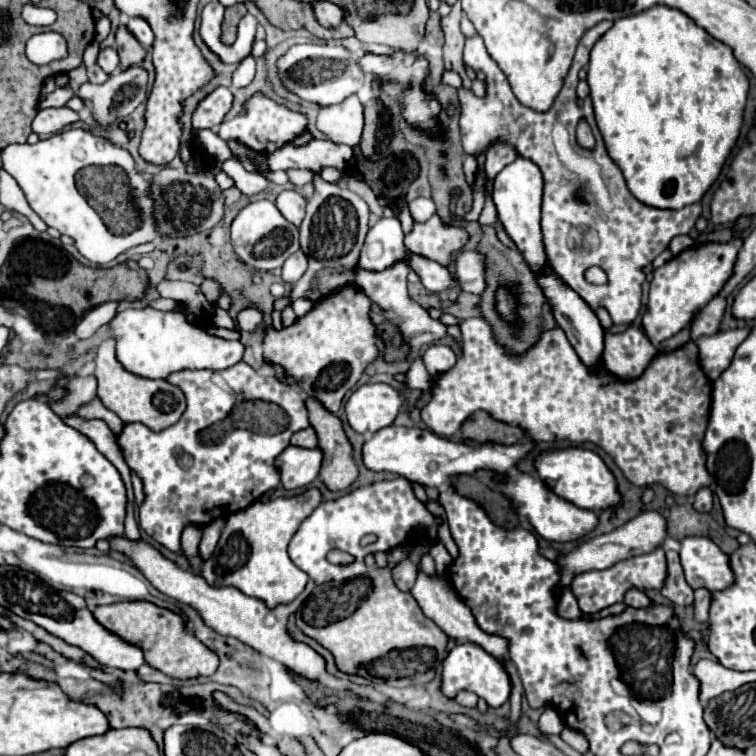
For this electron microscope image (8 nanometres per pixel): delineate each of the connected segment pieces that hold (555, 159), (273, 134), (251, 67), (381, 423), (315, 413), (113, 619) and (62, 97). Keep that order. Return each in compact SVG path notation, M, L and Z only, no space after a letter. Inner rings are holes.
M602 21L602 23L598 23L598 25L594 25L594 27L592 27L592 29L588 29L588 31L586 31L586 33L584 33L584 37L582 37L582 41L580 41L580 45L578 45L578 51L576 51L576 55L574 55L574 63L572 63L572 71L570 71L570 73L568 73L568 77L566 77L566 81L564 81L564 87L562 87L562 91L560 91L560 93L556 97L552 107L548 111L546 111L546 113L536 113L536 111L534 111L534 109L528 109L528 107L524 107L524 105L522 105L522 103L520 103L520 101L518 101L518 99L516 99L516 95L514 95L514 93L512 93L512 89L510 89L510 83L508 83L508 79L506 79L506 75L504 75L504 73L502 73L502 71L500 71L500 67L498 67L498 63L496 63L496 61L494 61L494 59L492 59L492 57L490 57L490 55L488 55L488 51L486 51L486 47L484 47L484 41L482 41L482 39L480 39L480 35L474 35L474 37L468 37L468 39L466 39L466 47L464 47L464 63L466 63L466 65L468 65L468 67L472 67L472 69L480 69L480 71L482 71L482 73L484 73L484 75L486 75L486 79L484 79L484 83L486 83L486 95L484 95L484 97L476 97L476 95L474 95L470 89L468 90L468 89L465 89L463 87L458 89L458 99L460 99L460 135L462 135L462 147L464 147L464 153L466 153L466 155L480 155L480 153L482 153L482 151L488 151L488 149L490 149L490 147L494 147L494 145L498 145L498 143L506 143L506 145L512 145L512 147L514 147L514 149L516 149L516 151L518 151L518 155L520 155L520 157L526 157L526 159L530 159L530 161L534 161L534 163L536 163L536 165L538 165L538 167L540 167L540 171L542 171L542 175L544 175L544 201L542 201L542 239L544 239L544 247L546 247L546 255L548 255L548 263L552 263L552 271L556 271L556 275L560 275L560 279L564 279L564 283L568 283L568 287L572 287L572 291L576 291L576 293L578 293L578 295L580 295L580 297L582 297L582 299L584 299L584 301L586 301L586 303L588 303L588 307L592 307L592 311L596 311L596 309L598 309L598 307L604 307L604 309L606 309L606 311L608 311L608 313L610 313L610 317L612 317L612 323L614 323L614 325L628 325L628 323L632 323L632 321L634 321L634 319L636 319L636 317L638 317L638 313L640 313L640 307L642 307L642 291L640 291L640 287L642 287L642 283L644 283L644 279L646 279L646 275L644 275L644 271L642 271L642 269L644 269L644 267L646 267L646 265L650 265L650 263L652 263L652 261L654 261L654 259L656 259L656 257L658 257L658 255L660 255L660 253L662 253L662 251L664 251L664 249L666 249L666 247L668 247L668 245L670 245L670 241L672 241L672 239L674 239L674 237L676 237L676 235L688 235L688 233L690 233L690 231L692 231L692 229L694 229L694 225L696 225L696 219L698 219L698 217L700 217L700 211L702 211L702 207L700 207L700 205L698 205L698 203L694 203L694 205L688 205L688 207L684 207L684 209L678 209L678 211L664 211L664 209L654 209L654 207L648 207L648 205L642 205L642 203L640 203L640 201L636 201L636 199L634 199L634 197L632 197L632 193L630 193L630 191L628 191L628 187L626 187L626 183L624 183L624 177L622 177L622 171L620 171L620 169L618 169L618 165L616 165L616 163L614 163L614 161L612 161L609 154L606 155L606 153L608 153L608 152L604 146L603 138L600 134L600 131L599 131L597 125L596 125L592 100L591 100L590 96L588 96L586 99L584 99L582 101L583 102L582 105L578 105L578 103L577 103L578 97L576 95L576 87L578 85L578 71L580 71L580 69L582 69L582 67L584 67L584 65L588 65L588 57L590 57L590 49L592 49L592 47L594 47L594 43L596 43L596 41L598 41L598 39L600 39L600 37L602 37L602 35L604 35L604 33L606 33L606 31L608 31L608 29L610 29L610 27L612 27L612 21ZM581 119L587 120L587 122L591 126L592 132L595 136L596 144L598 144L598 147L596 147L596 155L600 155L600 157L598 157L598 161L600 161L600 163L602 163L602 167L604 167L604 173L606 173L606 181L608 181L608 183L610 183L610 191L612 191L612 205L614 205L614 209L612 209L612 211L602 211L602 209L600 209L600 207L596 207L596 205L590 205L590 203L584 203L584 201L588 201L588 199L584 199L584 196L582 196L582 193L578 193L578 195L576 195L576 193L574 193L574 191L570 191L570 185L568 185L568 177L570 177L570 175L572 175L572 171L570 171L570 169L572 169L572 167L574 167L574 163L576 163L576 161L578 161L578 159L580 159L580 157L584 157L584 155L592 155L592 157L594 157L593 151L583 149L583 148L579 147L577 143L574 143L574 142L576 142L576 136L575 136L576 126L578 124L578 121L580 121ZM556 123L562 123L562 125L566 125L566 129L569 130L569 136L570 136L570 143L569 144L564 144L564 136L563 135L562 135L562 137L555 137L554 131L556 128ZM592 265L598 265L598 267L602 267L602 269L604 269L604 271L606 271L606 275L608 275L608 281L606 281L606 285L598 285L598 287L596 287L596 285L590 285L590 283L588 283L588 281L586 281L586 279L584 279L584 271L586 271L586 269L588 269L588 267L592 267Z
M262 93L254 95L246 103L246 115L240 115L236 119L228 119L218 127L218 135L222 139L236 139L236 141L248 145L250 149L254 149L258 153L272 153L304 131L306 131L306 117L302 113L288 111L286 107L274 103L272 99L264 97Z
M248 55L240 67L234 71L234 77L232 77L232 87L248 87L254 79L254 73L256 73L256 61Z
M366 383L344 403L348 425L362 435L372 435L392 425L400 407L402 399L398 391L384 383Z
M308 399L308 411L310 425L318 435L318 447L324 455L324 463L318 475L320 481L330 491L348 489L356 481L358 469L352 459L352 447L344 435L342 421L328 413L316 399Z
M120 601L112 605L98 605L92 615L102 627L118 635L122 641L140 647L146 663L172 679L194 679L200 675L210 677L218 669L218 655L188 633L182 617L168 609L148 601Z
M70 85L58 87L54 93L50 93L50 95L42 95L42 97L40 97L40 105L38 105L38 109L46 109L46 107L64 107L72 97L74 97L74 93L72 93Z

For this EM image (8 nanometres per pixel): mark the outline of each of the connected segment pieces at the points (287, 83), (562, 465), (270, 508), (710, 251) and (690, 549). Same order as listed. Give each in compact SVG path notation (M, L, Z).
M294 45L282 57L278 57L276 67L280 81L290 93L298 95L308 103L316 103L318 107L342 103L346 97L354 95L364 85L364 73L356 57L342 45Z
M566 447L566 449L542 451L534 459L534 467L538 471L540 481L550 491L554 491L558 497L570 501L576 507L590 509L590 511L600 511L600 509L606 509L606 507L620 505L620 493L618 493L614 475L608 471L604 461L588 449Z
M308 489L302 495L296 497L278 497L266 503L252 503L250 507L232 513L226 519L226 525L222 529L216 553L214 553L214 561L204 561L202 571L198 571L208 585L212 587L236 587L240 589L244 595L262 599L266 603L266 607L278 607L278 605L286 605L290 601L294 601L306 587L308 583L308 575L304 571L300 571L288 557L286 547L288 541L292 539L292 533L296 531L296 527L316 509L316 505L320 503L322 495L318 489Z
M734 237L728 243L692 245L690 249L664 263L662 267L654 269L654 279L650 283L648 295L648 309L642 317L644 333L654 345L660 345L662 341L670 339L686 325L690 325L692 319L708 305L708 301L722 291L724 283L728 283L728 279L732 277L740 247L742 237Z
M684 537L680 541L680 563L686 575L686 581L692 589L708 589L708 591L722 591L732 585L734 573L728 565L728 555L720 551L720 547L710 537Z

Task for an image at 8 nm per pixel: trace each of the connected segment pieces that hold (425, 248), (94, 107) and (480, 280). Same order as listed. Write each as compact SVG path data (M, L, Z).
M432 215L426 223L414 223L414 229L406 235L404 243L412 253L448 265L450 255L458 251L466 239L468 235L458 225L444 225L438 215Z
M132 67L132 69L116 69L106 83L102 85L94 85L94 83L84 83L80 87L80 93L78 97L84 101L84 107L90 109L94 121L102 127L108 127L112 123L116 123L120 117L126 117L130 115L140 103L146 101L146 95L148 95L148 89L146 89L146 71L142 67Z
M462 251L454 259L456 271L454 279L458 283L458 289L464 293L482 293L484 291L484 265L482 255L476 251Z

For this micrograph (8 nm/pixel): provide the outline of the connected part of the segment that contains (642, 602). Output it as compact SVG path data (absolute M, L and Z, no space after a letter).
M630 589L630 591L626 593L624 603L626 603L626 605L630 605L630 607L640 607L640 609L644 609L644 607L650 607L650 605L652 605L650 597L648 597L648 595L644 595L644 593L640 593L640 591L636 591L636 589Z

